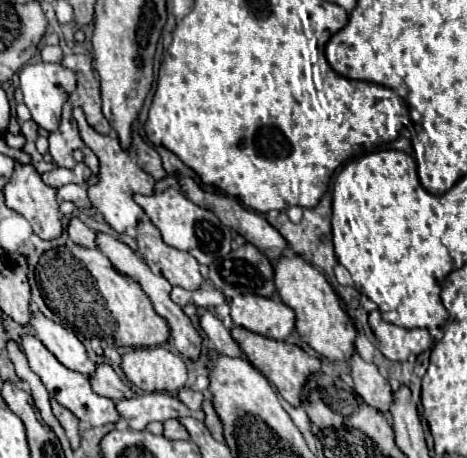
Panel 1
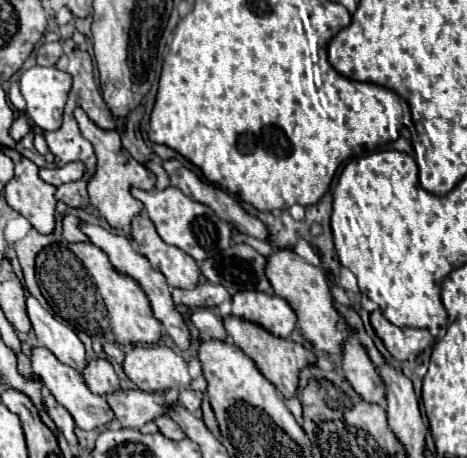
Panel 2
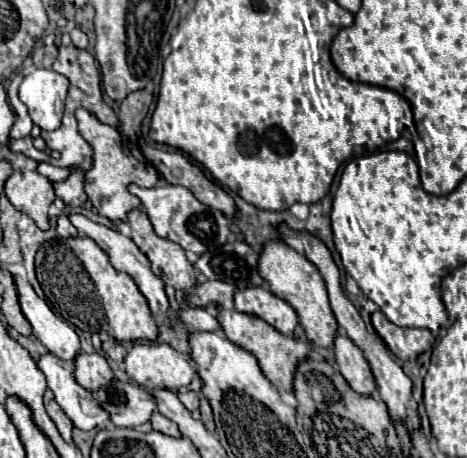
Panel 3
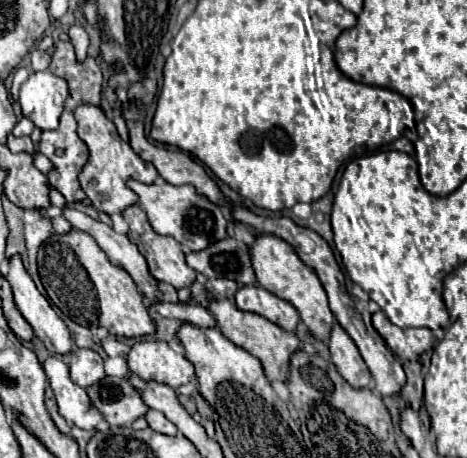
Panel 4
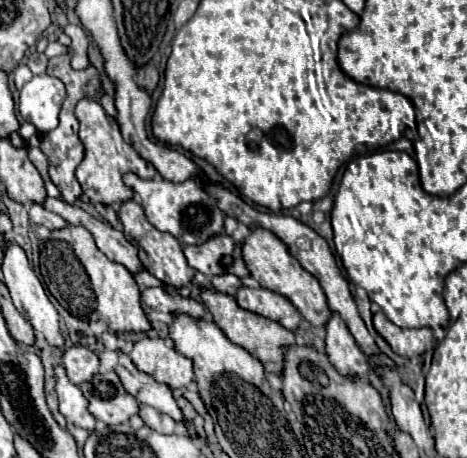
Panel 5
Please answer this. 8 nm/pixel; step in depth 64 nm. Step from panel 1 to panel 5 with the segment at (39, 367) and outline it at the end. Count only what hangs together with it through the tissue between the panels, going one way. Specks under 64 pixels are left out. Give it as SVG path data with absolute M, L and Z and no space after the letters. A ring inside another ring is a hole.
M56 364L52 372L56 378L56 396L58 396L60 412L64 414L64 418L78 428L94 430L96 418L88 412L88 400L84 398L80 388L68 380L64 366Z

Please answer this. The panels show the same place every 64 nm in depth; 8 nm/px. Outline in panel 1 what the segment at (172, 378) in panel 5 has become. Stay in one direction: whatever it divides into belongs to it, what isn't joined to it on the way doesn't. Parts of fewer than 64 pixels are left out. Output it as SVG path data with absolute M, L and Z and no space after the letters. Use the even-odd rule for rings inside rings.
M164 346L128 350L122 356L122 370L126 380L144 392L176 394L188 378L184 360Z

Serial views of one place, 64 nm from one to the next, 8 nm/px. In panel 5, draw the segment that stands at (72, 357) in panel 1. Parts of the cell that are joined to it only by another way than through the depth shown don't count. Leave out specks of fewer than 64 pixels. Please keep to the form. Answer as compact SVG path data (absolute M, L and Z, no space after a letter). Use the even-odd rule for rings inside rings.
M4 240L4 264L2 264L2 272L4 272L4 284L8 286L10 290L10 296L12 296L12 302L16 306L16 310L32 324L32 328L42 334L46 338L46 342L54 348L62 348L66 338L62 334L62 328L60 328L60 316L56 312L56 308L52 306L52 302L46 298L46 292L40 284L40 280L36 278L28 258L26 258L26 252L16 246L16 244L10 244Z

